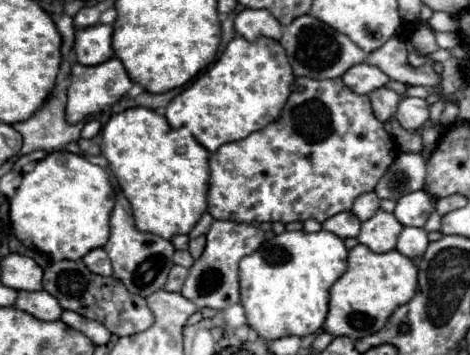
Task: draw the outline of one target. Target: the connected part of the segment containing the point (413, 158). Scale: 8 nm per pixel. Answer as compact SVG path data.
M401 151L393 165L387 169L387 173L381 177L379 185L375 187L377 197L381 199L393 199L423 189L425 183L425 159L421 153L409 153Z

